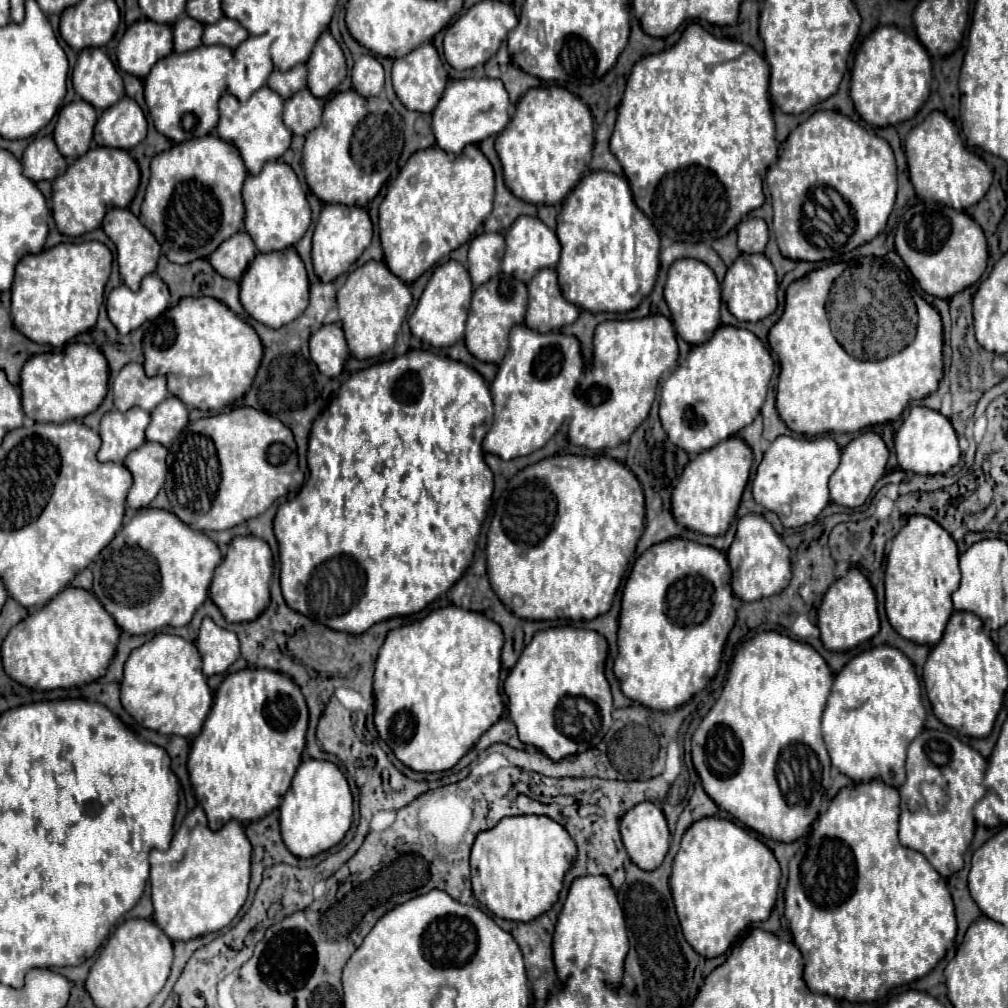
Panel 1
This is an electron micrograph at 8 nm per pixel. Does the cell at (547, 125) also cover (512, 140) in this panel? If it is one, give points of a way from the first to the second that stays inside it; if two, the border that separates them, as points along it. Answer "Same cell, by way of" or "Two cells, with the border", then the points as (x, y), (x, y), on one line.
Same cell, by way of (539, 137)

